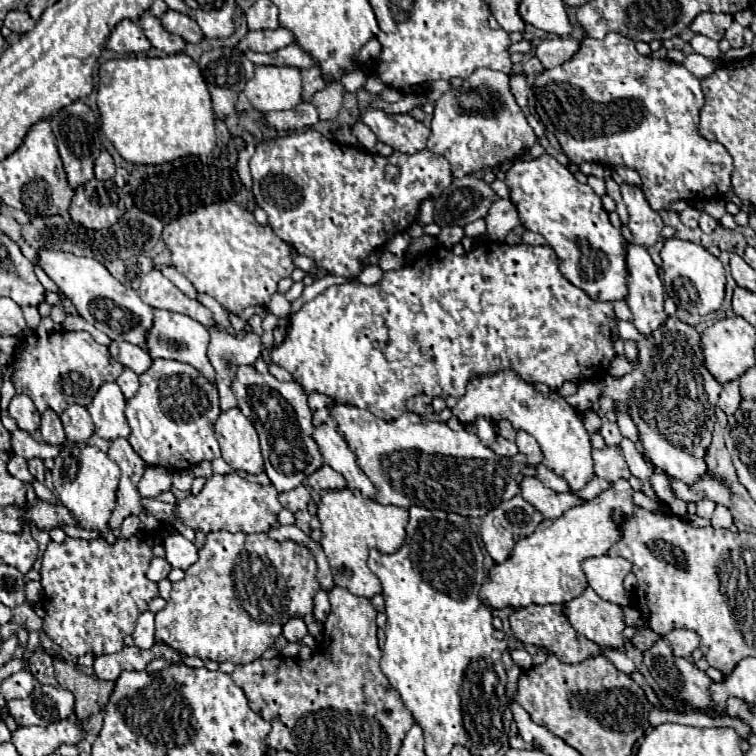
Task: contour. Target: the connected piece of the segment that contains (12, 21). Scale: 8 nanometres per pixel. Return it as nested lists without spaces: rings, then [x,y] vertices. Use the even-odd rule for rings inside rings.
[[[13,10],[7,14],[5,22],[3,22],[11,32],[17,32],[17,34],[25,34],[29,32],[33,26],[35,26],[35,20],[27,14],[27,12],[19,12],[19,10]]]

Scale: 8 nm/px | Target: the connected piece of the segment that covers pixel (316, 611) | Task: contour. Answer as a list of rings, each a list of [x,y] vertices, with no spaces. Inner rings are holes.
[[[320,589],[314,597],[313,616],[316,621],[324,622],[330,613],[328,594]]]

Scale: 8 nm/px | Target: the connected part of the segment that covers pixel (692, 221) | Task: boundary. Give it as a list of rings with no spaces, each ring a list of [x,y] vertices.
[[[687,208],[687,210],[683,210],[681,214],[679,214],[679,218],[681,218],[681,222],[685,224],[685,226],[689,226],[689,228],[699,228],[697,226],[697,222],[699,222],[699,210],[697,208]]]

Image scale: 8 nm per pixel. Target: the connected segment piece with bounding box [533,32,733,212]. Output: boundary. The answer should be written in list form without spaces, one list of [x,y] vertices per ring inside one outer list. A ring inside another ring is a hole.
[[[607,34],[603,40],[595,40],[595,38],[583,38],[579,50],[575,52],[575,56],[571,60],[567,60],[563,66],[557,66],[553,70],[545,70],[537,76],[535,80],[535,96],[541,102],[541,106],[545,108],[547,116],[551,118],[553,126],[555,126],[555,138],[561,144],[563,154],[569,158],[569,162],[573,164],[583,164],[583,162],[595,162],[595,164],[603,164],[607,168],[613,166],[625,166],[625,168],[633,168],[641,180],[643,180],[643,194],[649,202],[649,206],[653,210],[667,210],[671,202],[675,200],[689,200],[689,202],[703,202],[703,200],[713,200],[713,198],[723,198],[729,190],[731,190],[731,174],[733,174],[733,158],[727,152],[727,148],[719,142],[711,142],[705,140],[699,134],[699,110],[703,106],[703,92],[699,86],[699,78],[693,76],[683,64],[671,62],[671,60],[659,60],[659,58],[651,58],[651,56],[641,56],[635,50],[635,42],[627,36],[621,34]]]

